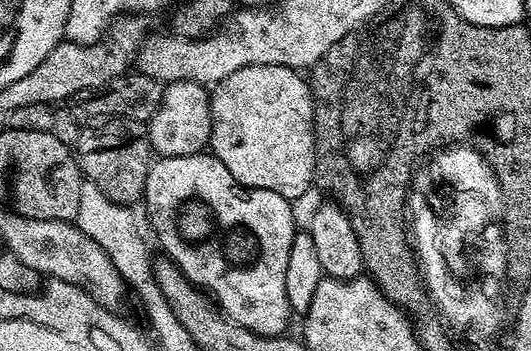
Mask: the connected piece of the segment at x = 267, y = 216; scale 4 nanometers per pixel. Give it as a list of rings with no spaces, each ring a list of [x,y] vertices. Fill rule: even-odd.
[[[202,153],[187,157],[158,158],[154,162],[153,168],[147,173],[143,203],[149,206],[149,219],[153,222],[153,231],[157,234],[162,249],[165,250],[162,252],[176,264],[189,280],[211,296],[213,302],[224,311],[228,319],[233,319],[239,325],[243,325],[260,335],[285,335],[288,332],[291,312],[287,301],[287,277],[285,274],[287,273],[287,257],[291,257],[291,243],[299,230],[299,224],[293,220],[294,204],[290,200],[267,189],[244,187],[242,183],[235,181],[235,177],[231,177],[231,173],[227,169],[227,165],[223,165],[223,161],[216,159],[212,153]]]

